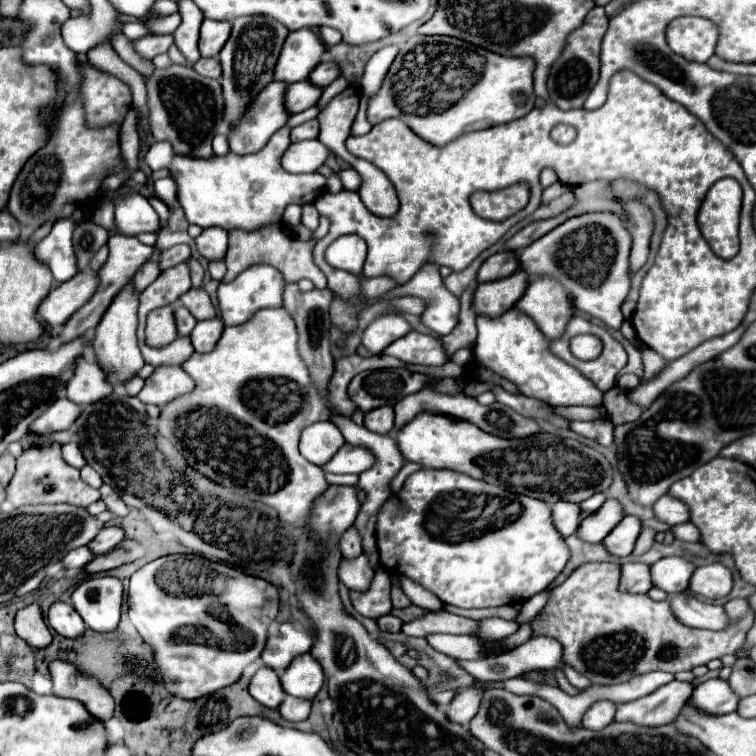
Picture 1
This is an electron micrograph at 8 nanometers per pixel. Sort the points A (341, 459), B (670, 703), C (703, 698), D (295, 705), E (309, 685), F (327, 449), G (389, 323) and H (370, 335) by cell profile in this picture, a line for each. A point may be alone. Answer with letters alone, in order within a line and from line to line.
A
B
C
D
E
F
G H

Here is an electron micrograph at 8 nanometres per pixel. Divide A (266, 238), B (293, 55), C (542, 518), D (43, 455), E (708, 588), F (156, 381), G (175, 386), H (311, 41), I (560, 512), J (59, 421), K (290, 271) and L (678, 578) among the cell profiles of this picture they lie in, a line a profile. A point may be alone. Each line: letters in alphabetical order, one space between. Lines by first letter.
A K
B H
C
D
E
F G
I
J
L

